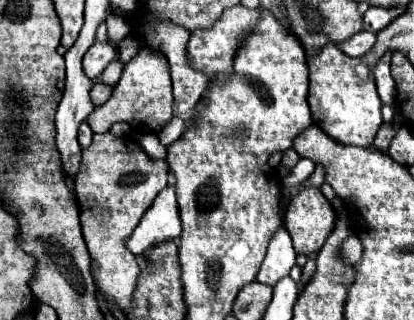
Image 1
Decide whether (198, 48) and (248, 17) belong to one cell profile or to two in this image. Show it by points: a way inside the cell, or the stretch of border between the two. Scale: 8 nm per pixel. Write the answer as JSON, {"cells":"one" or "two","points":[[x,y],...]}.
{"cells":"one","points":[[208,52],[217,28]]}

